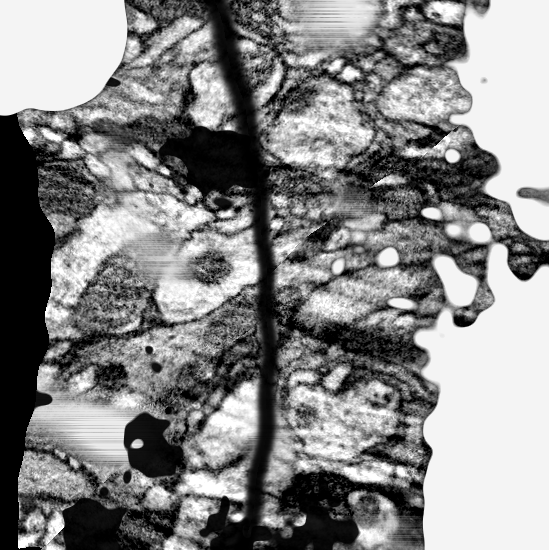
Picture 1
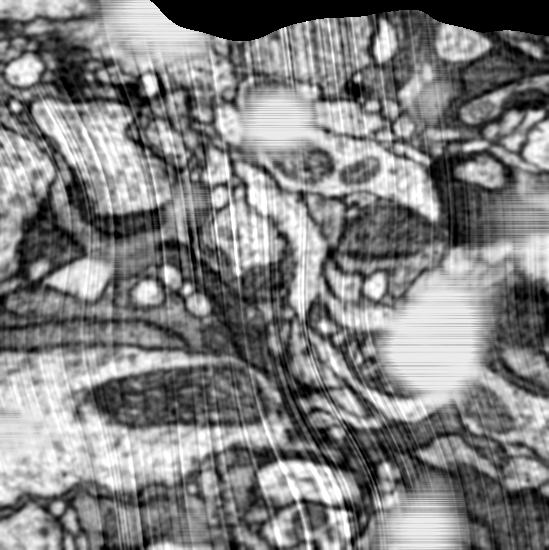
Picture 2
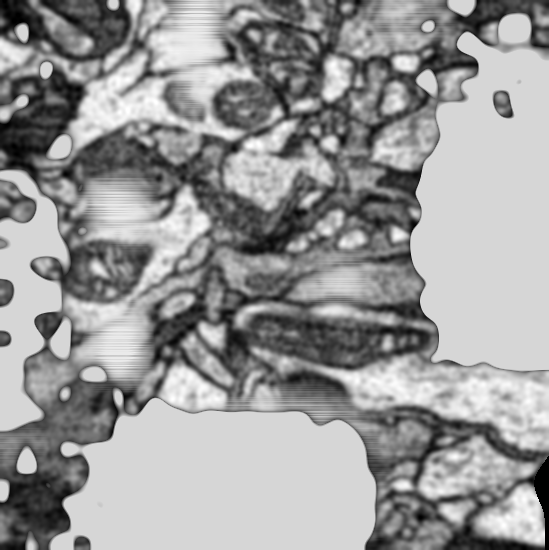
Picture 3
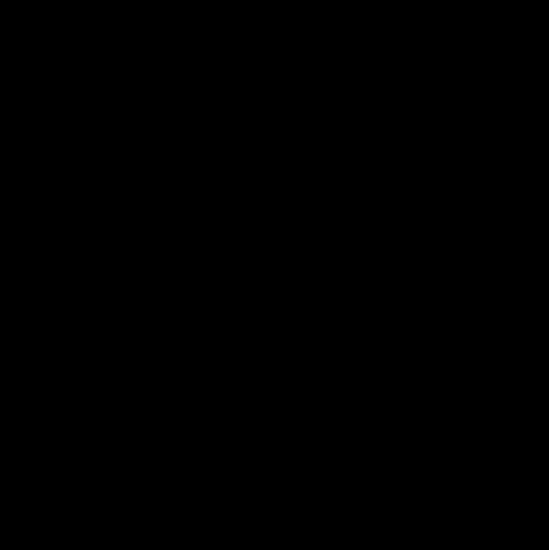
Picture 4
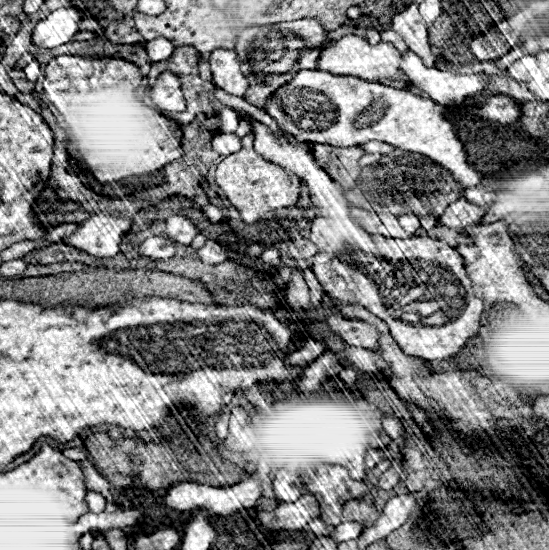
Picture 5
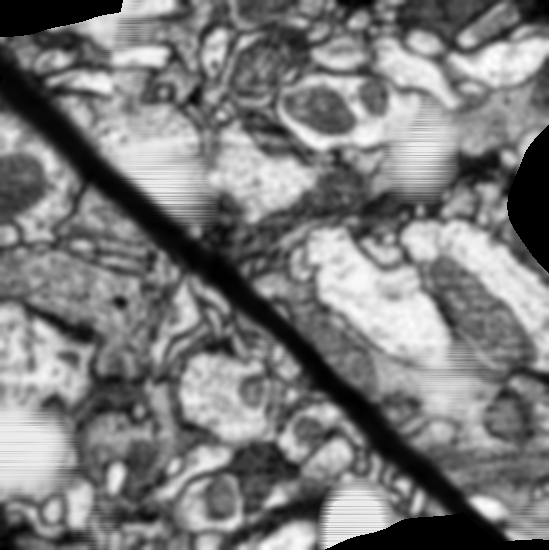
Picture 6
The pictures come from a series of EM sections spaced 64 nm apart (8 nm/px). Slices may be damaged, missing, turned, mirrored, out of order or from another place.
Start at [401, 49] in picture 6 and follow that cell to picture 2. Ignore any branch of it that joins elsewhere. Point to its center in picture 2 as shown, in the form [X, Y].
[344, 117]

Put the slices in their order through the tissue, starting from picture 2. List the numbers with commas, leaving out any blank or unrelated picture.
2, 5, 3, 1, 6

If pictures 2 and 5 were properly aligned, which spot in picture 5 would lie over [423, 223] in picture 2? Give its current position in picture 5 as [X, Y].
[441, 164]

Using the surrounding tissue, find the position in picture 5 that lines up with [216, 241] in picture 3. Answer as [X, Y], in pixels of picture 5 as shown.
[304, 254]

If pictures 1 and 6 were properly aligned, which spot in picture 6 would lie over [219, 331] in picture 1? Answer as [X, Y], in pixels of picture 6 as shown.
[361, 372]

